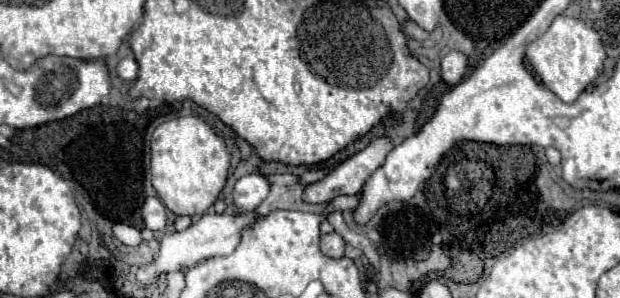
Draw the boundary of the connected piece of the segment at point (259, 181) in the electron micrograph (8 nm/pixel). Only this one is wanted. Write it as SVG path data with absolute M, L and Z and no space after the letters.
M245 175L235 183L235 205L237 213L247 213L259 207L259 203L269 195L271 183L265 175Z

